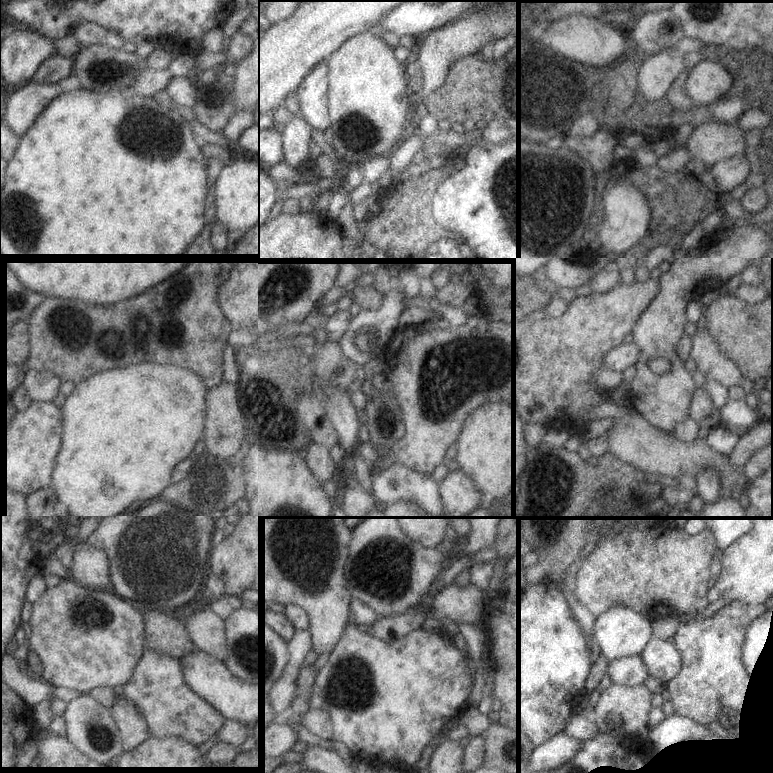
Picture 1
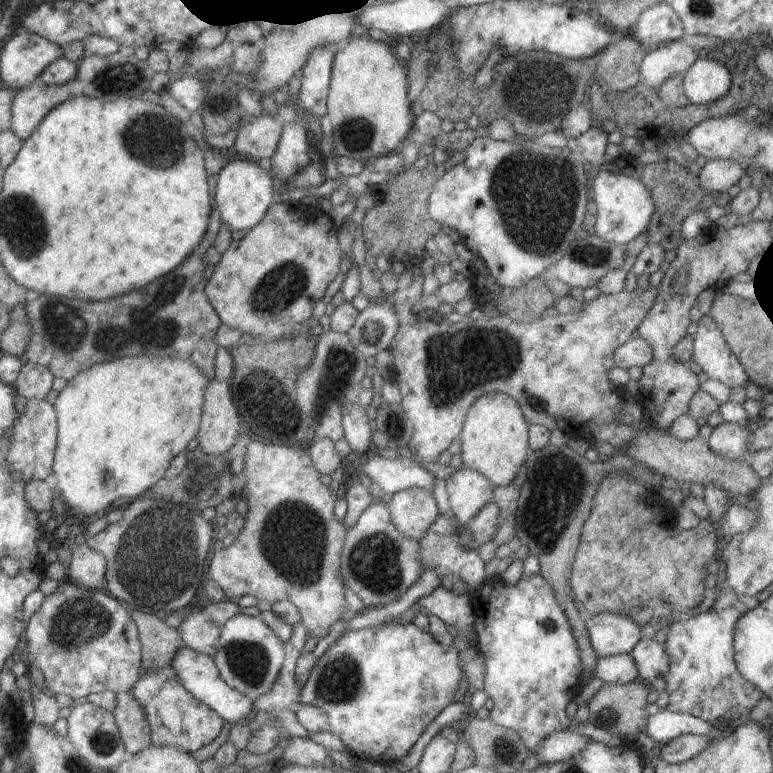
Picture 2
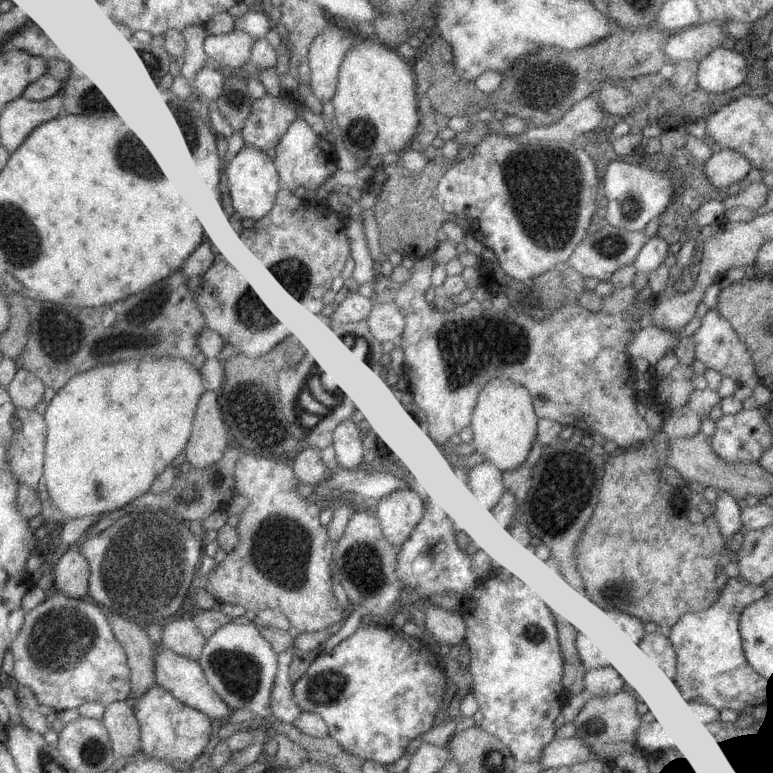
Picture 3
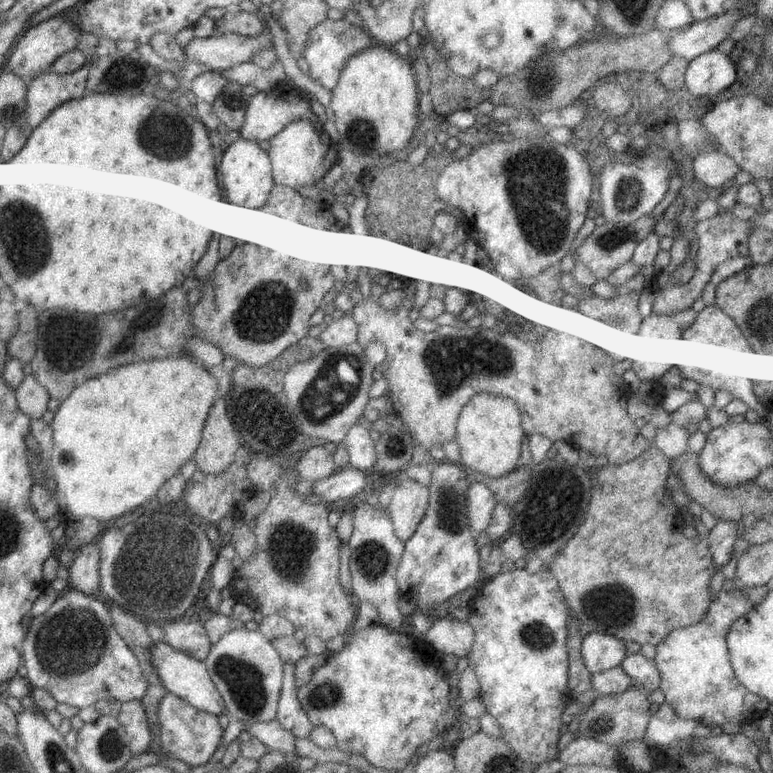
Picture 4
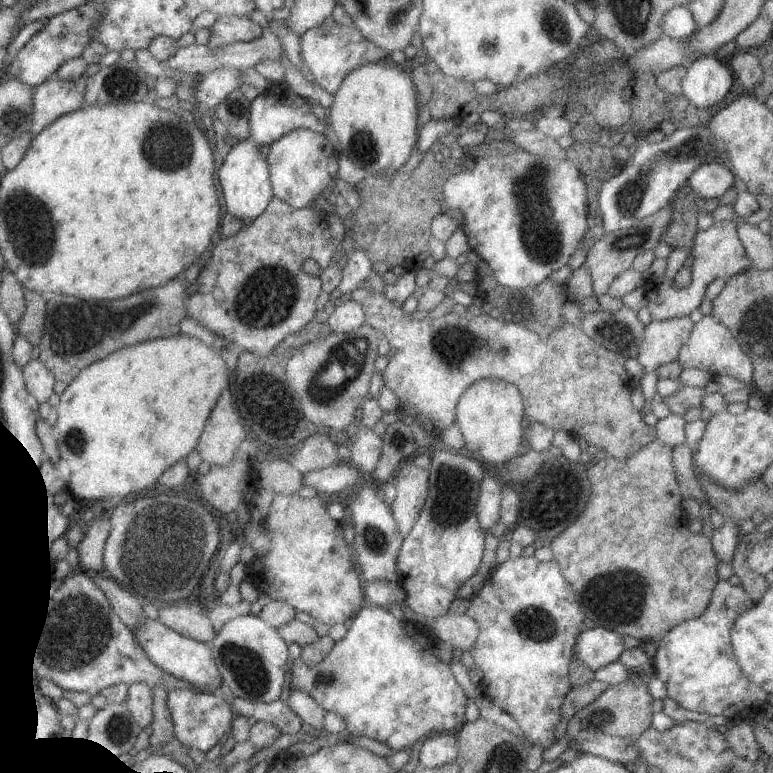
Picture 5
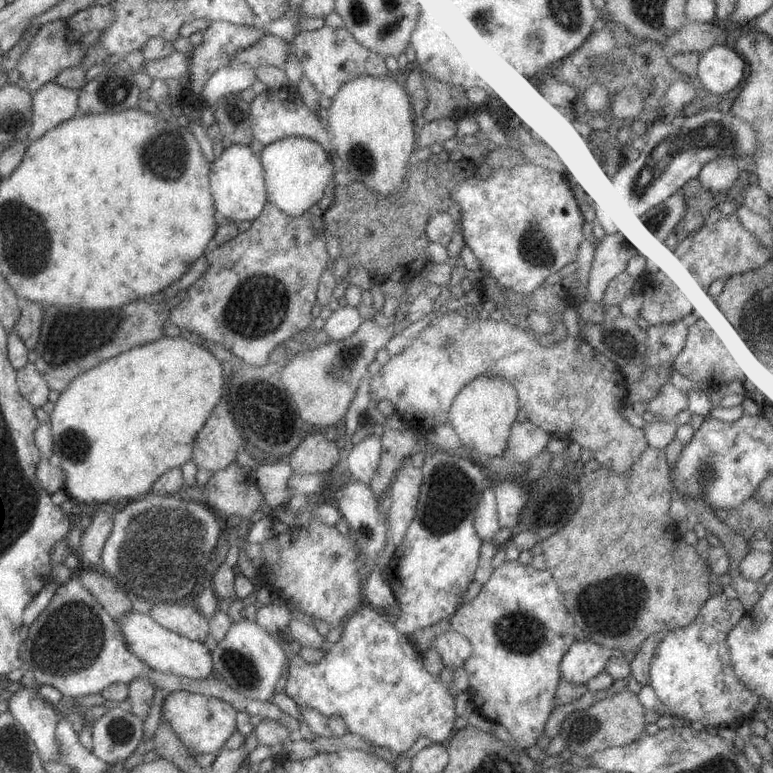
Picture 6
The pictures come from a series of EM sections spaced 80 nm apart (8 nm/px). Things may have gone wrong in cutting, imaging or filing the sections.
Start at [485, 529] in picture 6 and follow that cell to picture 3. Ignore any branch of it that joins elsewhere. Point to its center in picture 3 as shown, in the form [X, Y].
[485, 482]

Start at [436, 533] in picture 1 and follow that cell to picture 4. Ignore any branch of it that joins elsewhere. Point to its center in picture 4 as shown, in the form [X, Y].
[409, 499]

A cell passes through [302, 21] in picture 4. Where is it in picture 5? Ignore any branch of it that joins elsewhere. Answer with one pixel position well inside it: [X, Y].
[312, 6]

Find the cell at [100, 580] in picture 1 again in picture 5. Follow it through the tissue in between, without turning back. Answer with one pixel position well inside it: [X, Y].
[90, 551]

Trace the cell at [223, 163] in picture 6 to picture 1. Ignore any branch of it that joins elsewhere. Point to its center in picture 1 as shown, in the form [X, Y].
[243, 190]

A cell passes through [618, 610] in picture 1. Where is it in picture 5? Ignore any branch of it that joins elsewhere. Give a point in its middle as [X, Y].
[595, 648]

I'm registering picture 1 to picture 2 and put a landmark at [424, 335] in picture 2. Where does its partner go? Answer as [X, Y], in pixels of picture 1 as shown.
[419, 341]

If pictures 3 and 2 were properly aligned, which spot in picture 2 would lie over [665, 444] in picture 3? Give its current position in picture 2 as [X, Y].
[659, 449]

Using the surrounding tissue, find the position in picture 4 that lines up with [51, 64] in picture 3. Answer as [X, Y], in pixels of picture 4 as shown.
[75, 37]

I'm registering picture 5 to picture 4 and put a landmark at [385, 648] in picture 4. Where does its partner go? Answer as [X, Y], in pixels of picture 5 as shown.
[388, 634]

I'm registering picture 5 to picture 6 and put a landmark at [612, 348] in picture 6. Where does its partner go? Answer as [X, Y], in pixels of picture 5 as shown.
[616, 344]

